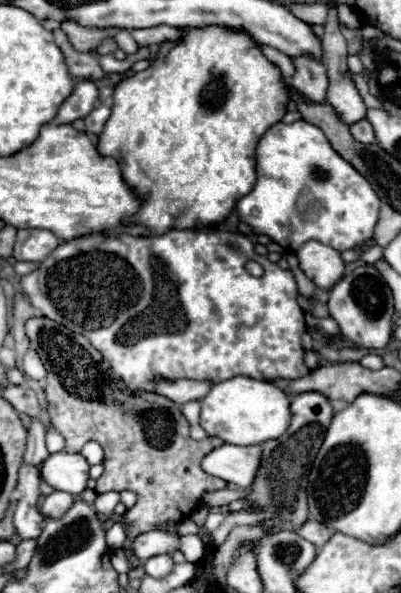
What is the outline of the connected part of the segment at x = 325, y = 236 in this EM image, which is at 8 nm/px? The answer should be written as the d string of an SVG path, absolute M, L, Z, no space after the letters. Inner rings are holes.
M304 119L290 125L282 121L272 125L258 143L256 161L258 161L256 163L258 181L254 189L248 195L244 195L236 205L240 219L252 225L256 235L260 233L268 235L272 241L276 241L280 247L284 247L290 253L310 239L330 245L336 251L346 251L356 247L358 243L372 241L374 225L378 221L380 199L376 191L370 187L370 183L330 147L320 127Z

